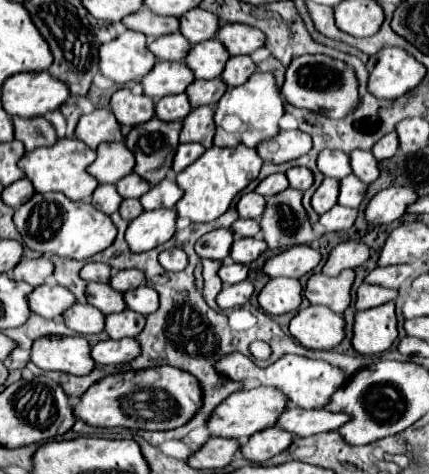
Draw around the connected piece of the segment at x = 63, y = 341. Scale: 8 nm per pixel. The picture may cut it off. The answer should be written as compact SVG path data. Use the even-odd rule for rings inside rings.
M43 337L33 343L31 361L43 371L89 375L95 367L85 337Z

